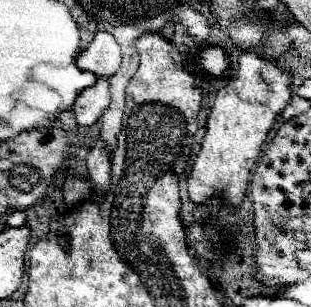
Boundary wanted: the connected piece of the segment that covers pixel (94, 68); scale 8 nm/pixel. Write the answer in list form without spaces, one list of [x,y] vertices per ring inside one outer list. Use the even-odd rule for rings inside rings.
[[[97,32],[93,42],[77,56],[77,66],[97,76],[113,76],[121,66],[121,46],[115,36],[111,32]]]

